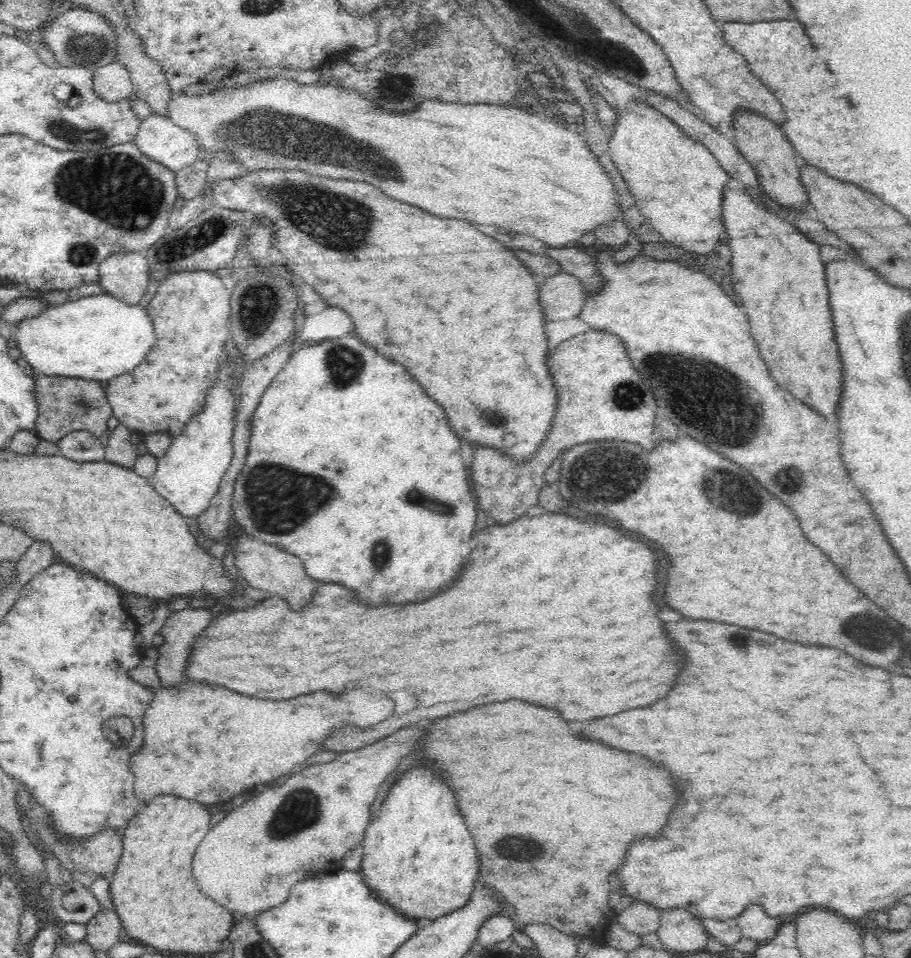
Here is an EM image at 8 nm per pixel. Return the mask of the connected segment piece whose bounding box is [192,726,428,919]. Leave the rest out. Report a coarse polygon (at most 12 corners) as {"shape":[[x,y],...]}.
{"shape":[[426,726],[310,766],[208,832],[200,890],[254,919],[341,868]]}

